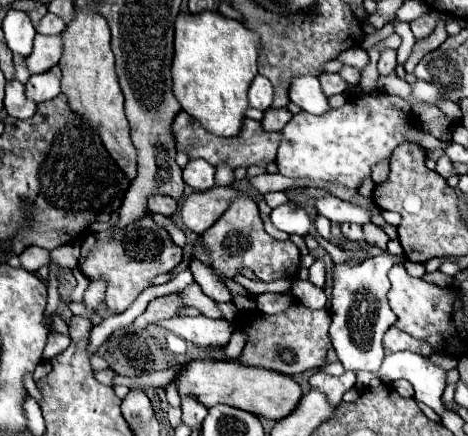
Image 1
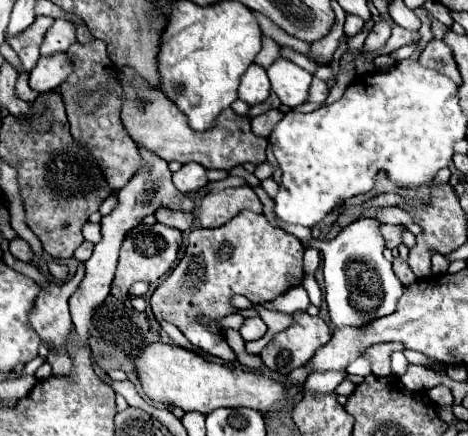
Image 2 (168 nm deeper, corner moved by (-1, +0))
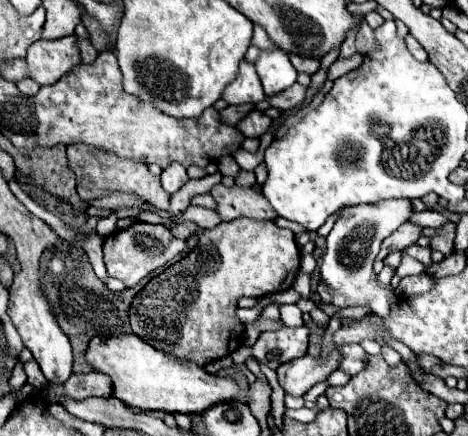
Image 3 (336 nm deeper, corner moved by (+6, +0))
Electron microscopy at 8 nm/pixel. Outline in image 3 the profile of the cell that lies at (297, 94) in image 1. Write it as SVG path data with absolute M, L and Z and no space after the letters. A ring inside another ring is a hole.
M282 49L262 51L254 61L254 67L262 81L262 87L266 89L266 95L276 95L284 91L286 87L294 85L298 77L296 69L288 59L288 53Z

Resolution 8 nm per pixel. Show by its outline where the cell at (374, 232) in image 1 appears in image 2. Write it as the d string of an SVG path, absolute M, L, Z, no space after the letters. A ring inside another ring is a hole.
M381 225L379 227L383 239L385 239L385 247L389 249L395 249L399 243L401 243L401 233L403 233L403 227L399 225Z

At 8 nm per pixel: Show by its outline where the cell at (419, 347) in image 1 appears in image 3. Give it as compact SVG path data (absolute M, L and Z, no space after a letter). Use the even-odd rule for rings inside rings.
M340 345L340 365L338 369L348 373L350 377L354 377L356 373L360 373L360 369L364 367L364 349L360 345Z

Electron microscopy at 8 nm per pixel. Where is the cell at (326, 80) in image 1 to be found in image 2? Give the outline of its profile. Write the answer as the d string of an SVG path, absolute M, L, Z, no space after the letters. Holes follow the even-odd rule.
M313 77L313 83L311 83L311 93L309 93L309 101L313 103L323 103L329 95L329 85L327 81L319 79L319 77Z

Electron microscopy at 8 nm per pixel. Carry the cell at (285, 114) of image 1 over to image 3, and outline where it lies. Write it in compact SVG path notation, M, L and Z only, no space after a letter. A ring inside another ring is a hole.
M250 111L244 119L240 119L236 123L236 127L244 137L260 137L262 133L268 131L270 123L272 123L272 119L266 117L262 111Z

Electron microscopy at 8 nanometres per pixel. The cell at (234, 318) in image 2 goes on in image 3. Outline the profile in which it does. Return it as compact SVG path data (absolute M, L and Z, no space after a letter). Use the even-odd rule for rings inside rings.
M258 304L249 309L238 308L236 314L244 324L249 324L256 320L256 318L261 314L264 307L265 306Z

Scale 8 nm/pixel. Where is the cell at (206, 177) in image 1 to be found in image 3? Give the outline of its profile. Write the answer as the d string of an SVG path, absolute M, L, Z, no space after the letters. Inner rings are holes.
M172 163L170 167L166 167L162 171L160 181L162 181L164 191L172 195L172 193L176 193L188 181L188 175L186 175L186 169L180 163Z

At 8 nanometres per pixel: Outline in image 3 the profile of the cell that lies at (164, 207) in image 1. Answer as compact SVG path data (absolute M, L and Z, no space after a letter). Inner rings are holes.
M180 221L180 223L178 223L174 229L170 229L170 231L172 231L174 237L186 241L190 235L194 235L194 233L198 231L198 225L192 223L192 221Z

